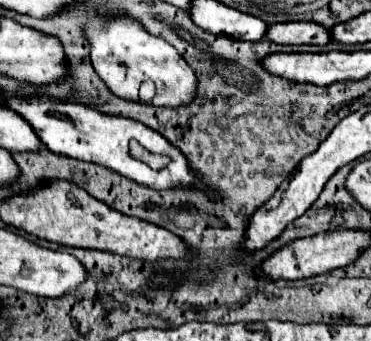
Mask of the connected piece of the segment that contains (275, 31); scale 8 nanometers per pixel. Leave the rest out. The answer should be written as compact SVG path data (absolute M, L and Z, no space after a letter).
M276 23L266 31L266 39L278 45L326 45L328 29L318 23Z

